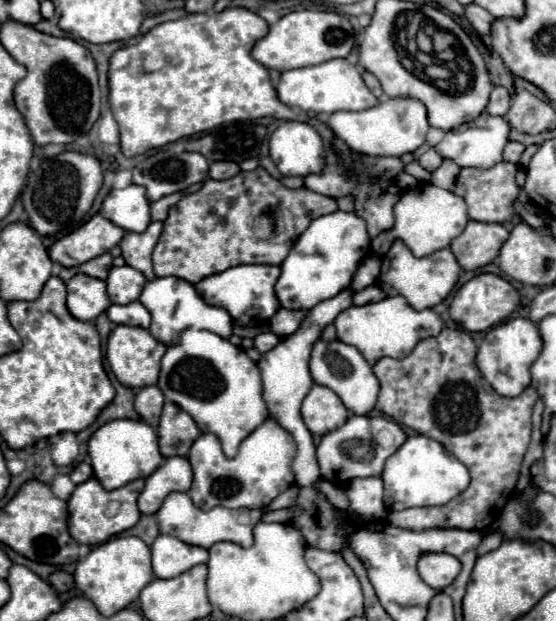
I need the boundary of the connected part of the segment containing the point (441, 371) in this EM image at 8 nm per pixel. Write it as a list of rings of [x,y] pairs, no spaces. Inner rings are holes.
[[[443,328],[439,336],[421,340],[409,356],[405,356],[401,360],[381,358],[373,366],[373,372],[381,382],[381,392],[379,392],[375,408],[379,412],[383,412],[385,416],[393,418],[397,424],[441,442],[459,462],[463,462],[469,468],[469,474],[471,474],[469,488],[443,506],[407,508],[401,512],[391,512],[389,524],[393,524],[393,526],[409,528],[409,530],[461,528],[461,530],[487,532],[491,528],[491,524],[499,518],[499,514],[503,512],[501,508],[515,494],[521,462],[523,462],[523,456],[525,456],[529,440],[531,440],[531,412],[533,412],[533,404],[537,400],[537,390],[533,386],[527,386],[515,398],[497,394],[491,388],[491,384],[483,378],[483,374],[479,372],[479,368],[475,364],[475,356],[477,356],[477,346],[467,332]]]

